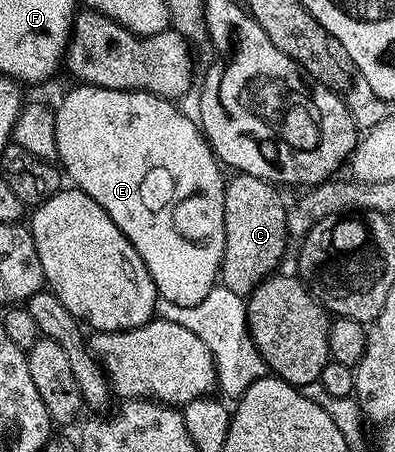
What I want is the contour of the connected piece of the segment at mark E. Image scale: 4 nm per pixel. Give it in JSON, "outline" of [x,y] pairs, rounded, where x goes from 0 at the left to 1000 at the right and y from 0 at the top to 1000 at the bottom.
{"outline":[[[200,186],[192,192],[192,199],[180,199],[162,212],[159,228],[139,243],[144,336],[149,338],[144,358],[157,383],[177,400],[182,394],[190,400],[182,405],[197,418],[235,434],[235,442],[246,442],[246,451],[256,451],[256,460],[266,460],[266,469],[286,487],[286,496],[296,496],[296,504],[306,504],[306,513],[329,531],[337,549],[347,549],[347,566],[357,566],[403,659],[461,677],[509,673],[509,664],[519,664],[519,655],[529,655],[534,639],[549,631],[554,586],[565,582],[565,560],[570,558],[570,442],[565,440],[570,385],[562,385],[567,378],[559,374],[554,352],[534,338],[534,321],[514,303],[511,285],[499,277],[496,263],[486,254],[481,261],[478,254],[461,252],[443,237],[451,232],[430,217],[403,217],[395,208],[380,208],[365,199],[278,199],[218,186]]]}

